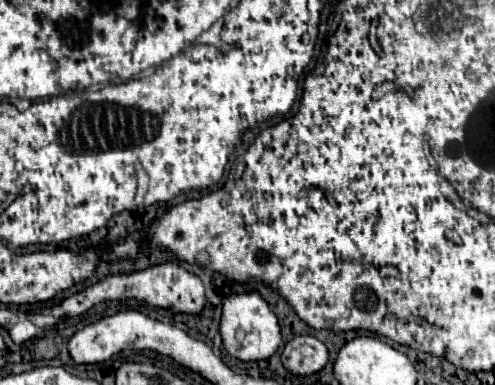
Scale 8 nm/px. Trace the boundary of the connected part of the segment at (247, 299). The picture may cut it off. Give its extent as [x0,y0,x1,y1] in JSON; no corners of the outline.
[219,292,281,362]

